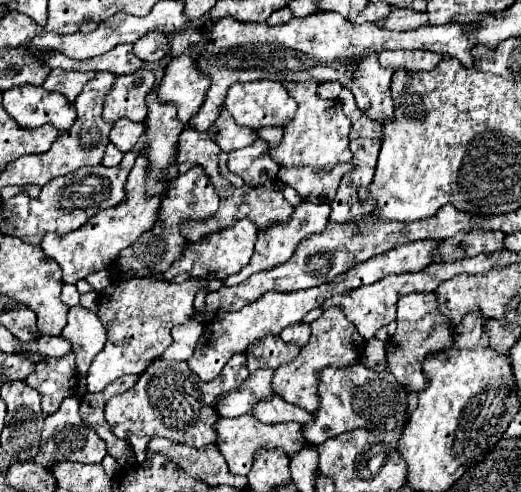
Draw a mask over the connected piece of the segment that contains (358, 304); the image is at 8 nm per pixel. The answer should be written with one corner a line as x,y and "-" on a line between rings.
430,264
426,266
422,272
414,272
414,274
402,274
402,276
386,276
382,280
378,280
376,284
370,284
366,288
356,288
354,292
346,294
346,296
332,296
330,300
326,300
322,304
322,308
330,308
330,306
340,306
346,314
346,318
356,326
356,330
360,332
360,336
364,340
370,340
382,326
388,326
394,318
396,318
396,302
400,296
410,294
410,292
434,292
438,288
440,282
448,280
452,276
448,276
448,266
446,266
446,274
444,274
444,264

